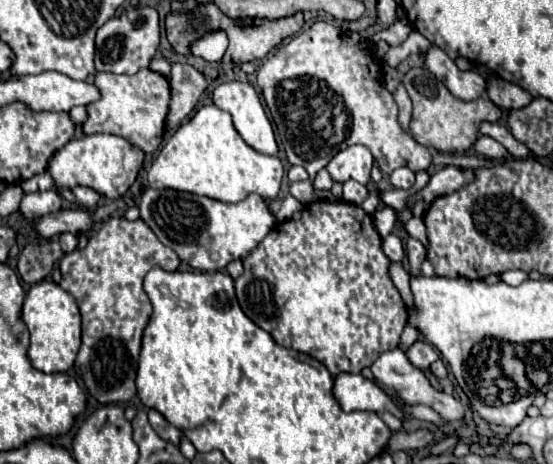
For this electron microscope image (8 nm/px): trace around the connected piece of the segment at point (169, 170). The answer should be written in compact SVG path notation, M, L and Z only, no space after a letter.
M202 105L160 149L148 171L148 183L154 189L176 189L226 203L238 203L246 199L248 193L274 199L280 191L282 175L284 169L278 157L262 155L242 141L234 129L230 113L218 109L216 105Z

